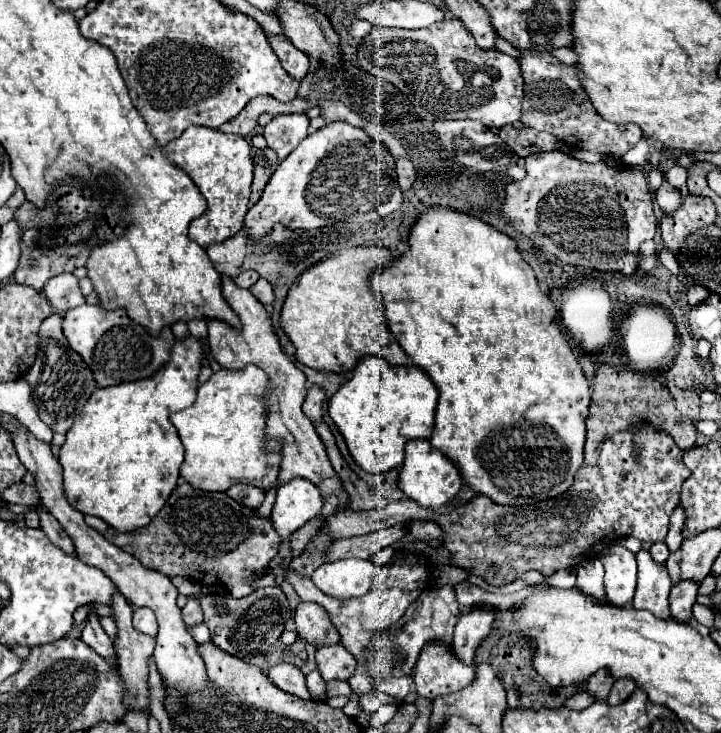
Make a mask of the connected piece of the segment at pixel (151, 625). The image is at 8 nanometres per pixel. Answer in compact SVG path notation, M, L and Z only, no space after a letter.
M134 608L134 616L132 616L132 624L138 632L142 634L150 634L154 636L158 632L158 622L152 610L148 608Z

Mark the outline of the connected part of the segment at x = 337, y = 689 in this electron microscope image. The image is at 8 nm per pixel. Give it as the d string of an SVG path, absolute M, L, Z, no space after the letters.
M330 680L326 682L326 696L332 698L332 696L350 696L352 694L352 688L346 680Z

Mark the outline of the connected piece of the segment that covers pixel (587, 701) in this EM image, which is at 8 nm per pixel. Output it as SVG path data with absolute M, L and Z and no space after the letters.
M580 690L578 694L574 694L574 696L570 696L568 700L566 700L566 708L572 708L572 710L586 710L590 704L594 704L596 702L596 698L592 696L592 694L588 694L586 690Z

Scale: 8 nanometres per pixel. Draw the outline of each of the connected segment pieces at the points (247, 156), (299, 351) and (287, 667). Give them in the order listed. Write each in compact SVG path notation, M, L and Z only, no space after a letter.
M190 126L180 138L168 142L164 154L172 164L188 172L208 202L206 212L200 218L192 220L188 236L202 248L232 238L244 226L252 184L252 154L246 138L224 134L218 128L210 130L208 126Z
M352 246L308 268L290 286L282 312L280 312L280 328L288 336L288 340L294 344L296 348L294 356L300 364L310 366L314 370L330 370L330 372L344 374L344 372L354 370L358 360L366 354L382 356L386 362L398 364L398 366L410 362L402 346L396 342L396 338L388 330L388 322L384 316L384 304L370 286L370 274L384 268L388 260L392 260L392 256L388 256L388 250L384 246Z
M282 662L282 664L276 664L268 670L268 678L284 692L290 692L298 698L312 698L308 686L306 686L306 676L302 674L302 670L290 662Z

